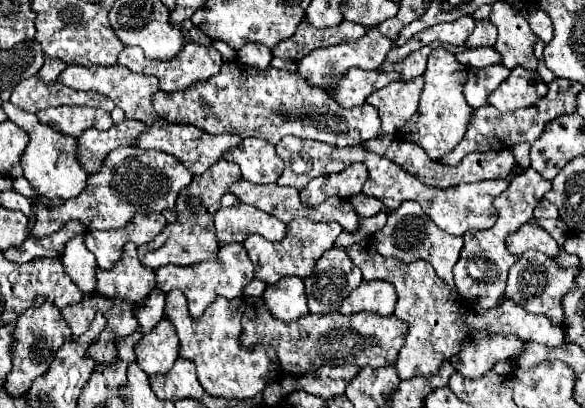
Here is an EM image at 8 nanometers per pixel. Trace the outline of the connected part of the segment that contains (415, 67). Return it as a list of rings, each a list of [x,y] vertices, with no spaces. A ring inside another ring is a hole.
[[[423,46],[421,50],[415,50],[411,56],[407,56],[403,62],[399,64],[391,64],[391,62],[383,62],[379,66],[379,70],[399,70],[403,80],[411,80],[415,76],[421,76],[425,72],[425,64],[427,64],[427,56],[431,54],[433,46]]]

